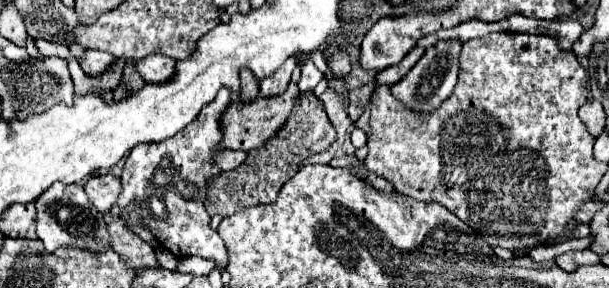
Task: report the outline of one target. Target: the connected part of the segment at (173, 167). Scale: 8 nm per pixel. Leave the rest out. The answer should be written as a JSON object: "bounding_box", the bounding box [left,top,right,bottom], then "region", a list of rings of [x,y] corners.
{"bounding_box":[119,88,231,270],"region":[[[221,88],[217,98],[211,104],[203,106],[199,118],[187,124],[179,134],[175,134],[175,138],[167,138],[167,142],[135,146],[125,162],[119,194],[121,208],[127,202],[139,202],[143,226],[149,228],[153,236],[161,242],[161,246],[175,254],[175,258],[201,256],[213,260],[219,270],[227,268],[227,248],[221,236],[211,230],[211,218],[203,208],[203,202],[207,196],[207,178],[221,172],[209,162],[209,158],[219,150],[219,118],[223,116],[223,110],[229,102],[231,92],[227,88]]]}

